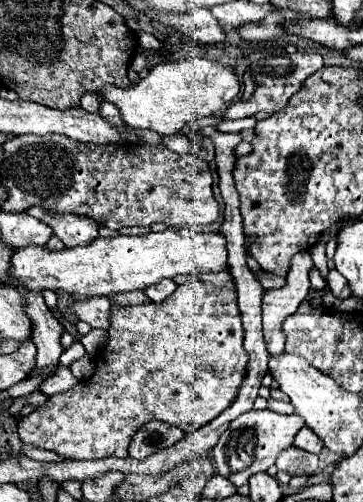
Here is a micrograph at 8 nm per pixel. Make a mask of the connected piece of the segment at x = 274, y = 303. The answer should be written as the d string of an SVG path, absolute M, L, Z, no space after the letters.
M297 253L291 261L287 283L281 289L269 289L263 295L263 333L269 355L283 353L285 337L281 333L281 323L287 315L295 313L299 303L307 297L309 269L313 267L309 253Z

